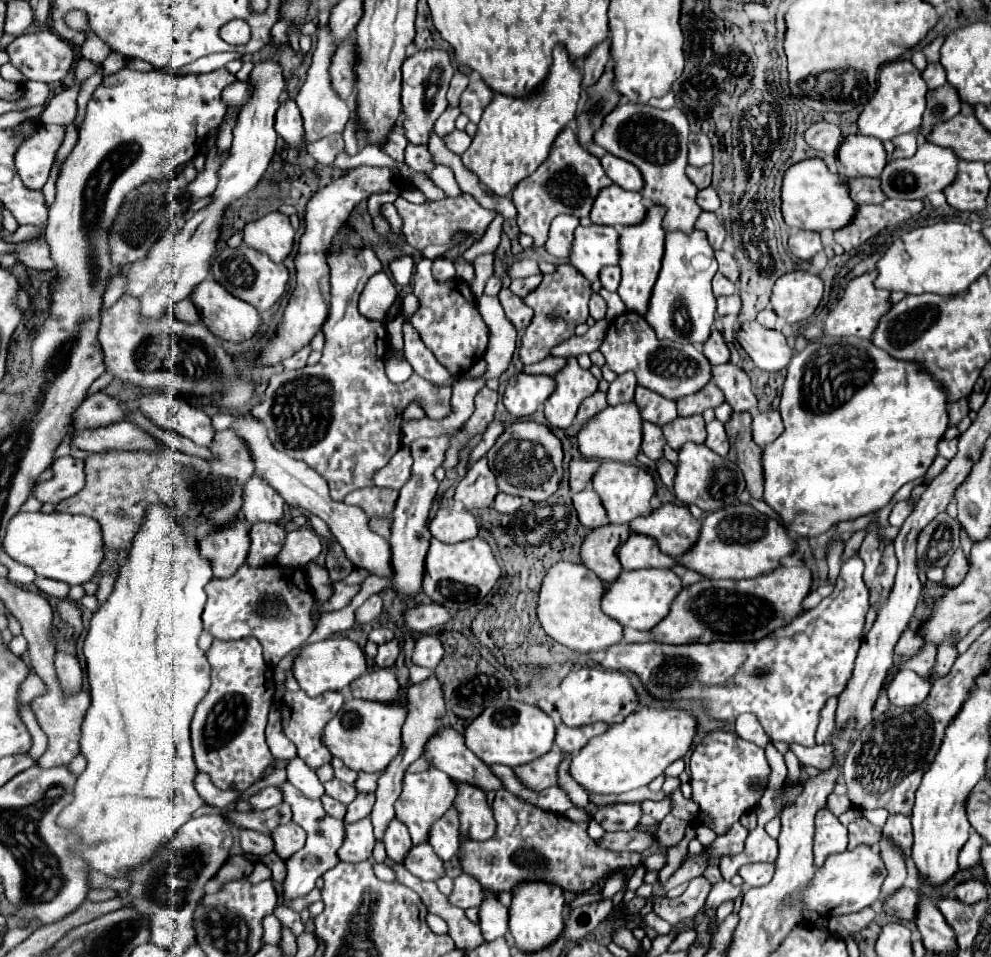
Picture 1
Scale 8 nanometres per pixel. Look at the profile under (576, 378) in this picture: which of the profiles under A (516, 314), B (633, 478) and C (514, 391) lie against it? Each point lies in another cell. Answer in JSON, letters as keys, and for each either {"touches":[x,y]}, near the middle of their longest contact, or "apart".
{"A":"apart","B":"apart","C":{"touches":[553,391]}}

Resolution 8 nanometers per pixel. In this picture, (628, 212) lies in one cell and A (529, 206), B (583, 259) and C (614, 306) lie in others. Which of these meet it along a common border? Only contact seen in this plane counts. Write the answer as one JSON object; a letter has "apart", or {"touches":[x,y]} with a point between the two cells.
{"A":{"touches":[597,197]},"B":{"touches":[606,225]},"C":"apart"}

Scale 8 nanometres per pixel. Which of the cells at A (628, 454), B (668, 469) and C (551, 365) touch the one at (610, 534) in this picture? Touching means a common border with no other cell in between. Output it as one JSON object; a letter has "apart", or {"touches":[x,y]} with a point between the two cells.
{"A":"apart","B":"apart","C":"apart"}

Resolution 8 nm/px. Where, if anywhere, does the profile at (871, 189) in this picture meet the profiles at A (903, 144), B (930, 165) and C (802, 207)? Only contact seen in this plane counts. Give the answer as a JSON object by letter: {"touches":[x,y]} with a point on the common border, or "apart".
{"A":"apart","B":{"touches":[881,189]},"C":{"touches":[848,192]}}

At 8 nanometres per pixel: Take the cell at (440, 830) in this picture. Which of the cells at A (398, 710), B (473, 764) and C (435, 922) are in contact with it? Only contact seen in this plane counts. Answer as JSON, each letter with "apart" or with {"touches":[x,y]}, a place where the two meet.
{"A":"apart","B":"apart","C":"apart"}

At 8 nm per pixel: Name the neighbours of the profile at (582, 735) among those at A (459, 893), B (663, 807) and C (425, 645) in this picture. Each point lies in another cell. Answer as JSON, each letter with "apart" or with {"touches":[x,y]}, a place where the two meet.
{"A":"apart","B":"apart","C":"apart"}

